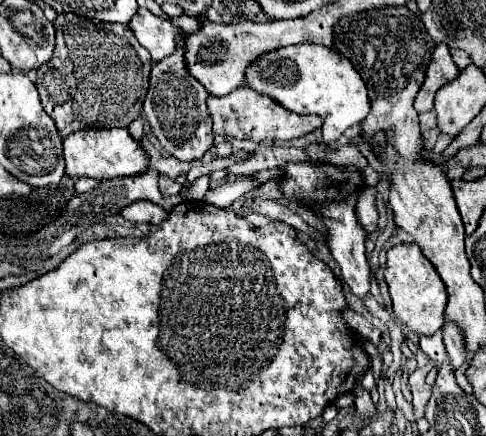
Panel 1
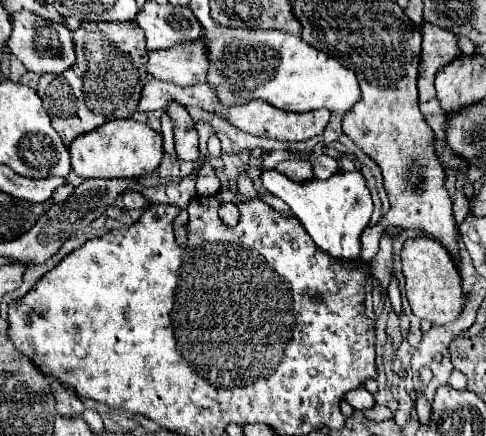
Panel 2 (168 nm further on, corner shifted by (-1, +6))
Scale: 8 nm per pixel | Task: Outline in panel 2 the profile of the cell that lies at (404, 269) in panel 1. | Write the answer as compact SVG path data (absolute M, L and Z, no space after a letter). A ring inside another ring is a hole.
M415 237L405 241L401 261L403 261L403 275L407 279L405 295L411 305L411 311L419 319L433 321L435 325L443 325L457 319L459 311L465 305L465 291L461 271L451 253L447 253L447 249L431 237Z

